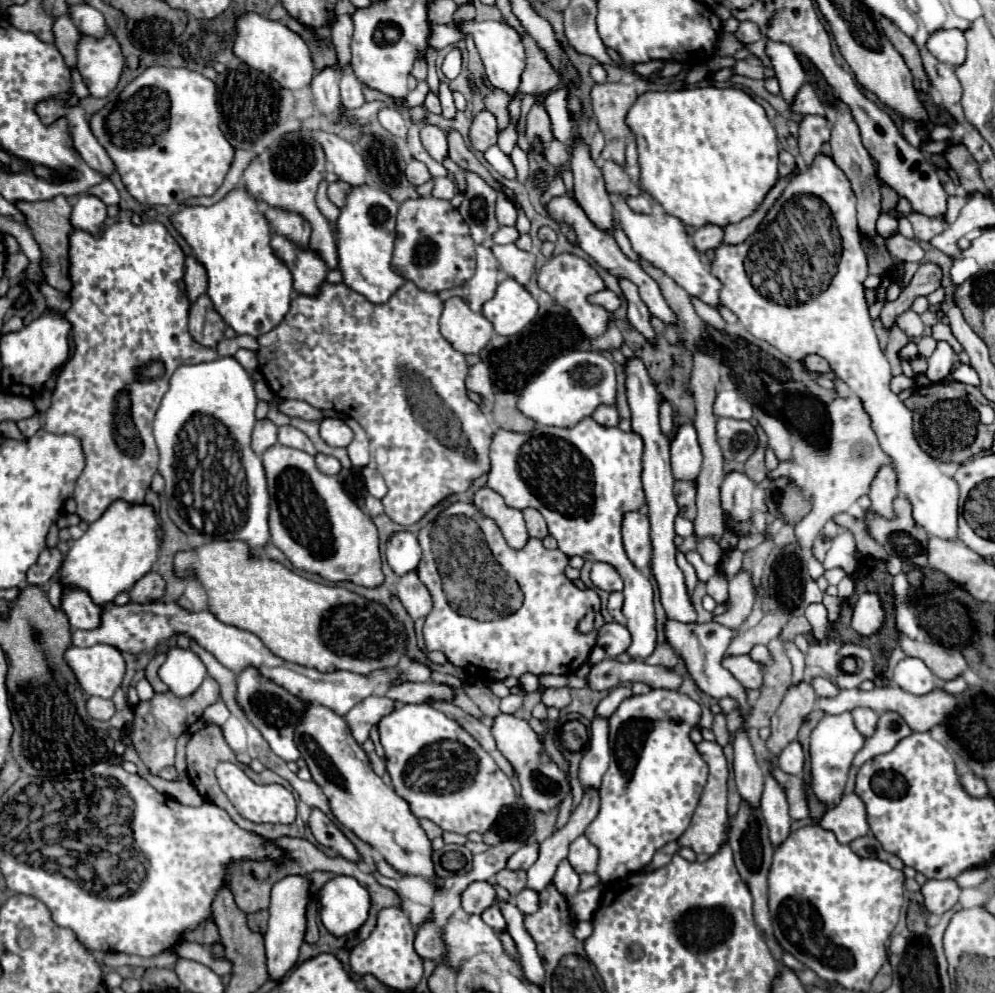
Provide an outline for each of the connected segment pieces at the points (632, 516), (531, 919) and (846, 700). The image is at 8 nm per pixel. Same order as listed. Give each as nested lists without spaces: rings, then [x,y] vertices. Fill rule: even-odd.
[[[626,512],[622,520],[622,538],[624,538],[624,550],[632,564],[640,570],[650,566],[650,524],[648,516],[642,516],[640,512]]]
[[[550,884],[546,890],[540,892],[540,908],[538,912],[526,916],[526,930],[532,934],[536,946],[538,946],[538,954],[544,962],[544,968],[548,974],[554,972],[554,968],[558,966],[560,958],[566,954],[580,954],[584,956],[584,948],[582,942],[578,942],[574,938],[574,920],[570,916],[570,908],[566,904],[566,898]]]
[[[888,684],[888,686],[876,686],[870,692],[864,690],[842,690],[836,698],[820,698],[818,706],[828,712],[828,714],[842,714],[842,712],[852,712],[854,708],[870,708],[874,712],[896,712],[900,714],[906,724],[914,730],[914,732],[928,732],[932,726],[938,726],[944,722],[946,716],[950,716],[954,712],[954,708],[958,706],[958,696],[944,692],[942,688],[934,688],[930,694],[924,696],[914,696],[904,692],[900,686],[896,684]]]

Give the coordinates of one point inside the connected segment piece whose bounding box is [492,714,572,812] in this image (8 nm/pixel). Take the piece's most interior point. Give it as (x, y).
(543, 785)

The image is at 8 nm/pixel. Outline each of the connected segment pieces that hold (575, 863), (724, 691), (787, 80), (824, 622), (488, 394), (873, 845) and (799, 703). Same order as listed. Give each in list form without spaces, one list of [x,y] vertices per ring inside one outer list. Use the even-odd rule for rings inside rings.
[[[585,835],[579,836],[568,848],[568,862],[578,874],[594,874],[600,852]]]
[[[668,618],[668,620],[664,622],[664,636],[666,636],[670,648],[674,650],[674,654],[682,660],[682,664],[684,664],[688,676],[696,682],[696,686],[698,686],[706,696],[710,696],[710,698],[714,698],[714,700],[720,700],[720,698],[734,698],[734,700],[736,700],[736,708],[740,710],[740,716],[742,716],[744,722],[746,722],[748,712],[750,712],[750,708],[752,708],[750,702],[748,702],[748,696],[746,696],[746,688],[720,664],[722,656],[726,654],[730,642],[732,642],[734,630],[730,630],[730,628],[722,626],[722,624],[716,624],[716,622],[706,622],[706,624],[696,624],[696,622],[694,622],[694,624],[682,624],[682,622],[676,622],[676,620],[670,620],[670,618]]]
[[[768,40],[766,52],[768,52],[770,60],[772,60],[776,78],[780,82],[780,96],[788,104],[792,104],[798,90],[806,82],[806,74],[804,74],[802,66],[800,66],[800,62],[798,62],[798,58],[796,58],[796,54],[794,54],[794,50],[790,46]]]
[[[810,604],[806,608],[806,618],[808,618],[810,626],[812,626],[812,634],[814,634],[816,640],[822,642],[822,640],[826,640],[830,636],[832,624],[828,620],[828,612],[826,612],[824,604]]]
[[[478,362],[470,368],[468,378],[466,378],[466,388],[470,392],[480,394],[482,398],[492,398],[492,380],[490,380],[490,370],[484,362]]]
[[[868,832],[866,836],[860,836],[860,838],[852,840],[852,842],[850,842],[850,848],[854,850],[854,854],[858,854],[858,856],[862,856],[862,858],[878,858],[878,860],[890,864],[892,868],[898,868],[898,870],[904,868],[902,860],[900,860],[898,856],[882,850],[880,842],[878,842],[870,832]]]
[[[798,682],[788,688],[780,708],[772,716],[772,736],[766,742],[772,756],[778,756],[796,738],[798,728],[814,710],[814,700],[816,694],[806,682]]]

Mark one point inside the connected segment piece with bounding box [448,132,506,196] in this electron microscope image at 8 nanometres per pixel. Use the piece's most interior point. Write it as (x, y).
(457, 150)

